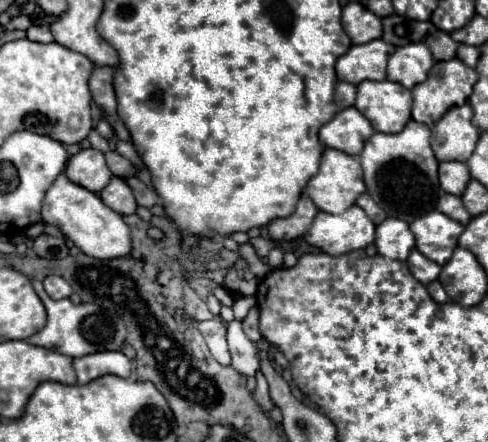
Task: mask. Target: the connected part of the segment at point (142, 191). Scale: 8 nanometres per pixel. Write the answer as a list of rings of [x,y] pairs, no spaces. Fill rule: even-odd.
[[[130,176],[130,178],[124,178],[124,182],[132,188],[132,192],[134,192],[134,198],[136,198],[136,202],[140,204],[140,206],[146,206],[146,208],[150,208],[150,206],[154,206],[156,204],[156,200],[158,200],[158,194],[150,188],[150,186],[146,186],[140,178],[136,178],[136,176]]]

